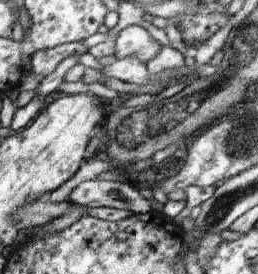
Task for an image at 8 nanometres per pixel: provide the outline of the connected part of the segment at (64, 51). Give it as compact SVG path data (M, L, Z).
M66 43L53 49L36 52L31 58L32 73L40 77L48 76L54 72L62 60L66 60L70 56L82 56L85 52L89 52L89 50L82 43Z

